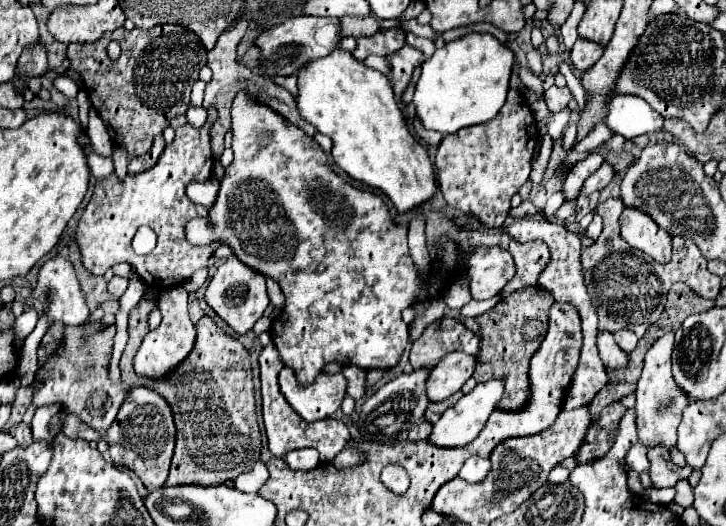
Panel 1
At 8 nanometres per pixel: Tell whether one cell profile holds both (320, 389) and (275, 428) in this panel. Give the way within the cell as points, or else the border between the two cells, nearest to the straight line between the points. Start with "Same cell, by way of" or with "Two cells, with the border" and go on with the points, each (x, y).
Two cells, with the border (285, 366), (281, 368), (280, 374), (277, 376), (277, 382), (281, 394), (289, 403), (289, 406), (302, 419), (309, 422), (333, 418)

